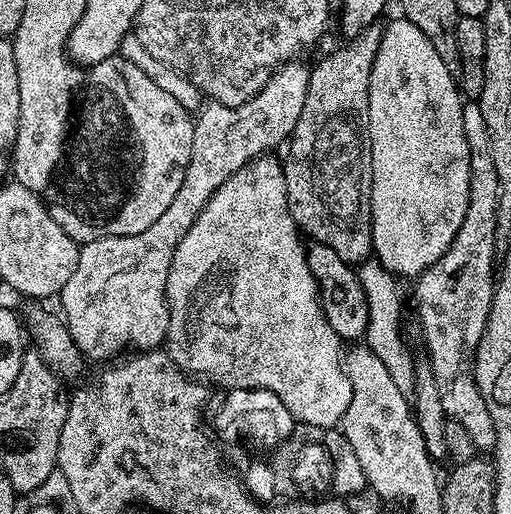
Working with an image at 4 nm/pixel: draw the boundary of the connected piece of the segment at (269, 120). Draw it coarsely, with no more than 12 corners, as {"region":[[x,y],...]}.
{"region":[[310,66],[206,104],[171,207],[80,246],[61,288],[90,362],[165,345],[175,247],[211,195],[293,136]]}

